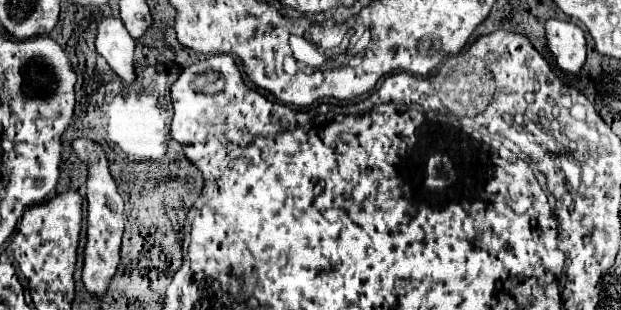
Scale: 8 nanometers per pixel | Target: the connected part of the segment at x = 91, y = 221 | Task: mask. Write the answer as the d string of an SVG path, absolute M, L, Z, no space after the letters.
M76 138L72 142L74 154L88 162L88 224L86 224L86 250L84 250L84 272L82 282L90 294L106 294L118 264L120 264L120 244L124 234L124 202L118 194L116 182L110 176L108 160L100 144L88 138Z

